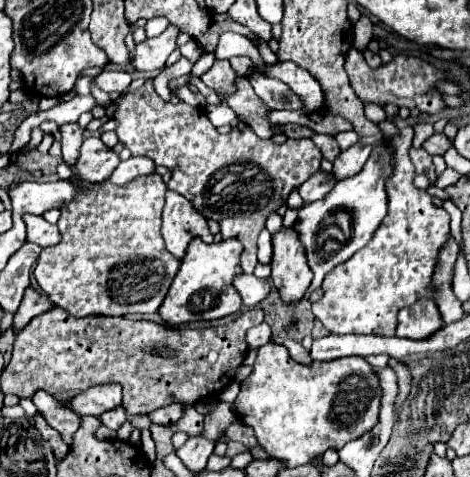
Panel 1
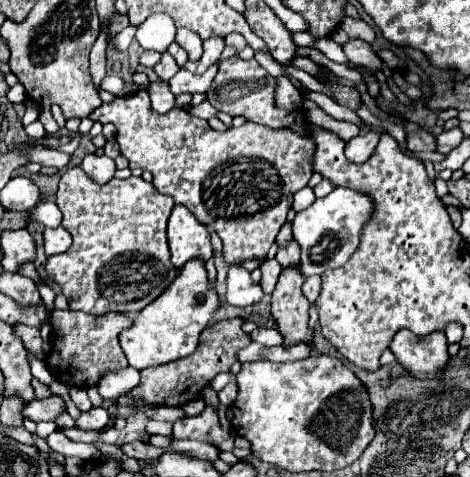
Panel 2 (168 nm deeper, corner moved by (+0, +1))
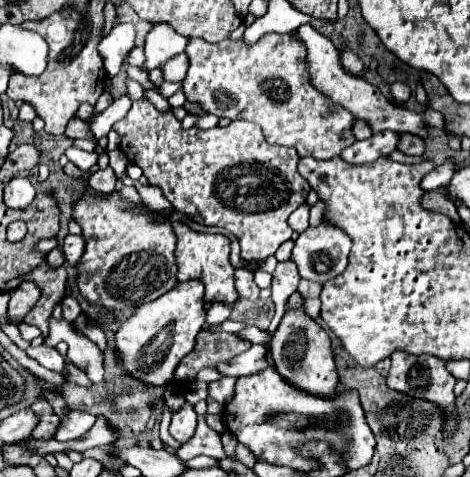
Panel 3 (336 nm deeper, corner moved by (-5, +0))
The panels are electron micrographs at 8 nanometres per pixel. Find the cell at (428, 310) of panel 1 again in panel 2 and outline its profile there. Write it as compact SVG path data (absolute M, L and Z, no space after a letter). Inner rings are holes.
M401 329L389 345L401 367L417 379L439 379L449 361L447 341L443 333L431 337L415 337L411 331Z

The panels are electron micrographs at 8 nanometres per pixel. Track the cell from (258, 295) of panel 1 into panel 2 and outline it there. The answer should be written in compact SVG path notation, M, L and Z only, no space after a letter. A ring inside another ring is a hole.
M231 267L227 273L227 303L235 307L249 307L261 301L263 291L243 267Z

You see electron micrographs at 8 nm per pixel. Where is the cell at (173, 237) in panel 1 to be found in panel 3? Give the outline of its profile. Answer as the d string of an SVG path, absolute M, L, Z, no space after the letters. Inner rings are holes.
M172 222L178 236L176 262L178 262L178 282L200 278L206 286L206 302L228 302L232 304L238 294L234 290L234 268L230 264L230 238L224 234L196 232L184 222Z

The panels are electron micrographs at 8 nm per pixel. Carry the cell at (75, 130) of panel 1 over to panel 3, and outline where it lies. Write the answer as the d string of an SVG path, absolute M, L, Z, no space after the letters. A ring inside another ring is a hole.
M88 190L78 192L74 204L72 204L74 222L82 228L82 238L86 242L84 254L80 262L76 262L76 282L80 294L94 306L104 308L138 308L146 302L152 302L172 290L176 280L176 260L174 260L174 248L176 248L176 234L172 230L172 224L168 220L168 214L162 214L164 220L156 220L152 210L146 204L134 204L120 196L118 190L112 194L104 194L102 198L92 196Z

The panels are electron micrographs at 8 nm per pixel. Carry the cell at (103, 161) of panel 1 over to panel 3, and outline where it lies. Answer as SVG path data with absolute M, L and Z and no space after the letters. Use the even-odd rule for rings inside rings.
M108 166L106 170L96 170L90 174L90 180L88 180L90 188L94 188L96 192L102 192L102 194L110 194L114 190L114 184L116 184L116 174L114 170Z

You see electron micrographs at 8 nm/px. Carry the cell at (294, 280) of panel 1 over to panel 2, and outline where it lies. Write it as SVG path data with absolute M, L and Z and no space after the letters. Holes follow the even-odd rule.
M297 267L283 269L277 287L273 291L273 317L279 333L283 335L283 347L305 343L313 347L313 331L309 329L309 301L305 299L301 285L305 277Z

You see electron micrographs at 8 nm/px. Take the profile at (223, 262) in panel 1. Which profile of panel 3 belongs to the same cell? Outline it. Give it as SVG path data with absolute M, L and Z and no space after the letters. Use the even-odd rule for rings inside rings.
M190 280L176 284L158 300L136 308L136 312L116 332L116 350L124 360L124 372L146 384L168 384L172 380L172 370L196 346L196 336L206 322L204 306L204 284Z

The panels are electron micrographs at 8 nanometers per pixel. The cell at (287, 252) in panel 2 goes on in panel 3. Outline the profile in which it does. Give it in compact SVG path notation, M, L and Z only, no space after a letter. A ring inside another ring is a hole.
M292 260L278 262L272 276L274 276L272 278L272 300L276 304L276 314L286 312L286 302L288 302L290 294L296 292L296 286L300 282L300 274L296 270L296 264Z

